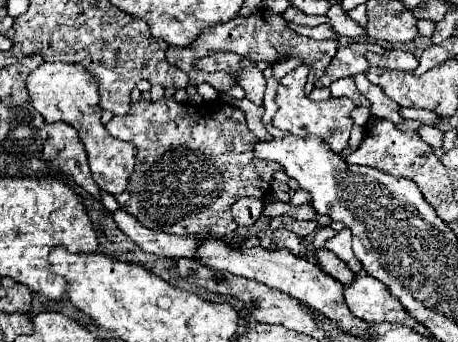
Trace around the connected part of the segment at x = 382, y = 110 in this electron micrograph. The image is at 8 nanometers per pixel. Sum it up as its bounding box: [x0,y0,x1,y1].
[355,73,403,125]

